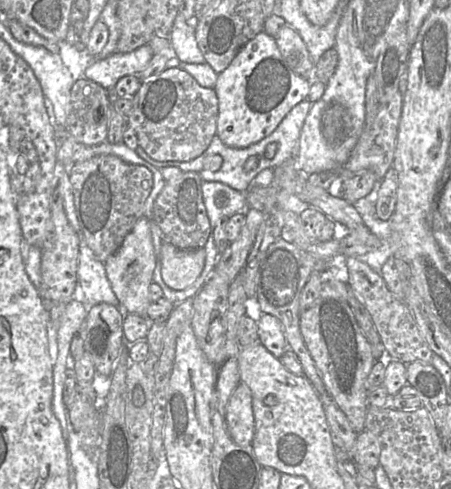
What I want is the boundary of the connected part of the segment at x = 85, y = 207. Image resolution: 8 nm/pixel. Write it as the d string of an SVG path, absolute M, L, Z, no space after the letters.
M99 155L68 168L74 204L87 246L104 263L122 245L136 222L144 216L144 204L153 187L152 173L113 155Z

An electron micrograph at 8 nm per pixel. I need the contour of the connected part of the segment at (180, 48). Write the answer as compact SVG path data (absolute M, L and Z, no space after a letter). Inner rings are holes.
M178 14L169 39L175 51L176 57L184 63L204 64L206 60L198 47L195 37L196 18L185 20L182 14Z

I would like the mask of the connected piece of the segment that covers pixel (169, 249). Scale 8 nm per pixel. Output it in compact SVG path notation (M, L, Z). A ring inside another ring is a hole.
M170 243L161 247L161 276L173 290L184 290L201 275L205 265L205 250L181 250Z

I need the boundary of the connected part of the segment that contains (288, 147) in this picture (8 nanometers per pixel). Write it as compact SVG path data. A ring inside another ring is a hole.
M308 99L301 101L294 106L284 117L278 127L269 136L252 144L246 148L232 148L225 145L218 135L215 135L202 155L188 162L167 161L160 162L151 158L141 147L137 147L135 152L143 160L152 166L161 169L166 167L176 167L182 172L197 172L204 182L223 183L234 190L245 193L250 187L255 186L254 178L266 168L276 168L284 163L290 163L297 155L297 147L300 139L301 130L305 119L310 111L312 102ZM213 155L220 155L223 159L221 168L217 171L205 169L205 158Z

